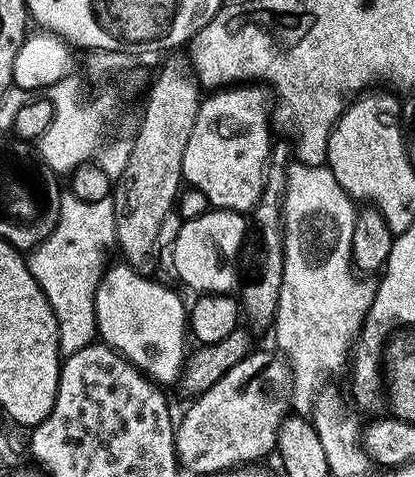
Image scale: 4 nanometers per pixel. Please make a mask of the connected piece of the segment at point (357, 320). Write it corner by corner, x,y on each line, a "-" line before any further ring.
290,163
281,207
284,238
284,270
276,316
273,325
276,349
290,367
290,409
292,413
310,417
317,393
345,364
350,348
365,322
366,314
374,302
378,281
371,276
351,274
353,270
351,237
357,219
354,199
335,180
328,165

